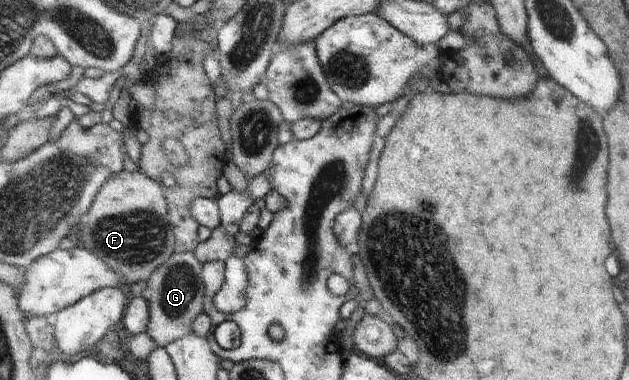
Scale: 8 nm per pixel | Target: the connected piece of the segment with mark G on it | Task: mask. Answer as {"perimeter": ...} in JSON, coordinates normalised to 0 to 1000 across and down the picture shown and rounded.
{"perimeter":[[[277,663],[235,732],[224,776],[235,800],[237,853],[232,882],[253,916],[305,874],[305,853],[324,808],[324,747],[320,739],[321,697],[307,663]]]}

